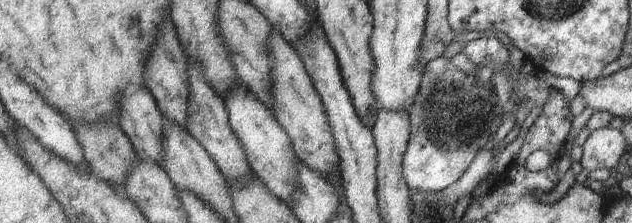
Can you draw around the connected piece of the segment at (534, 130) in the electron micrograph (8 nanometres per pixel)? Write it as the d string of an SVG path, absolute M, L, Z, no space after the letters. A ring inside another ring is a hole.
M541 111L524 135L523 145L516 158L516 175L560 175L556 169L564 144L571 135L575 116L572 111ZM538 150L556 156L554 166L533 172L526 165L528 156Z

